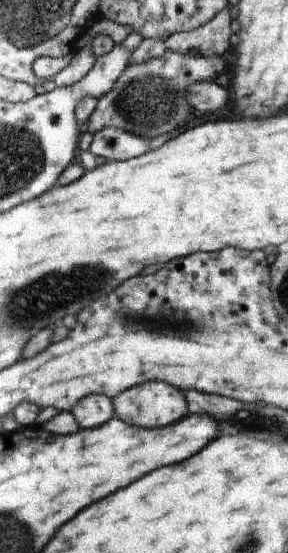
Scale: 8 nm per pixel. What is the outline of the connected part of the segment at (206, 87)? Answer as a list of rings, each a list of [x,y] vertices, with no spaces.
[[[194,82],[188,86],[188,104],[204,114],[220,112],[230,102],[229,89],[214,82]]]

